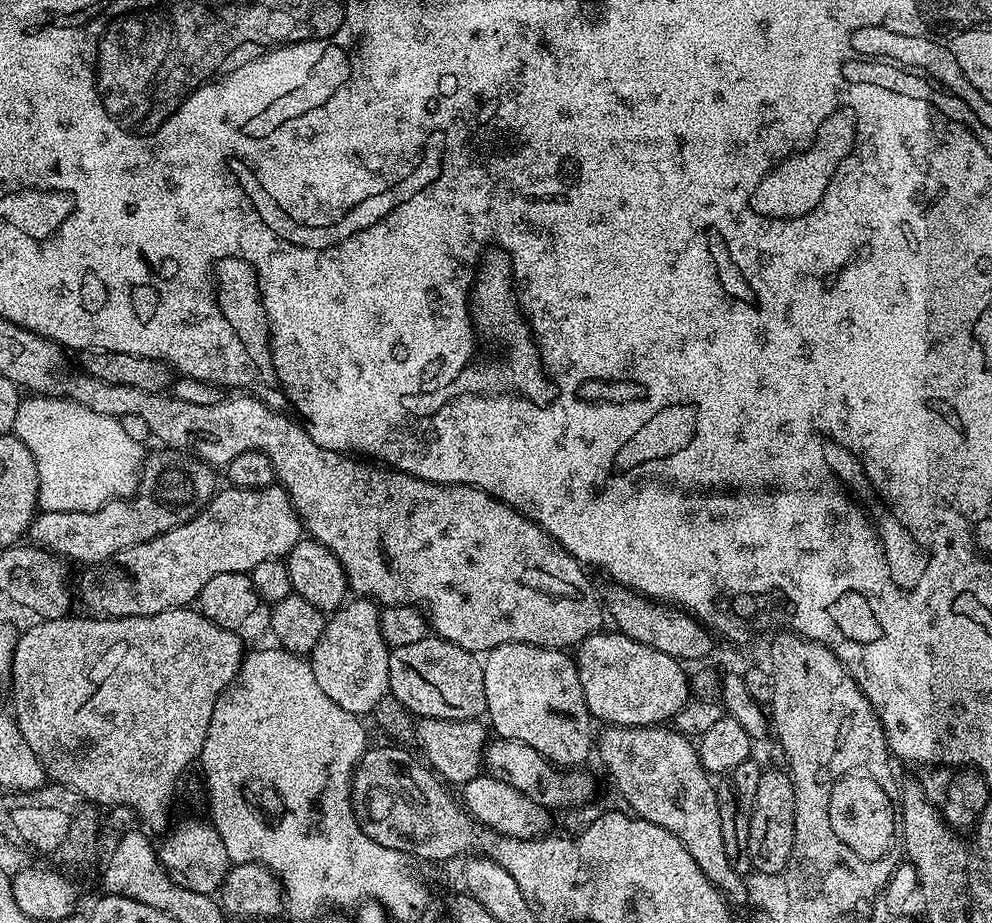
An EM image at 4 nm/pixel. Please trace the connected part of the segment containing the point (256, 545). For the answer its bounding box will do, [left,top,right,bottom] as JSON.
[80,486,302,618]

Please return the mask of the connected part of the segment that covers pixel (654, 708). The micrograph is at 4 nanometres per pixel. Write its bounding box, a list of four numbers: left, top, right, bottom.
[574,630,690,728]

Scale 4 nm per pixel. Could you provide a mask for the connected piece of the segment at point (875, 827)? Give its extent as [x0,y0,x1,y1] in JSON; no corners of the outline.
[829,770,898,863]

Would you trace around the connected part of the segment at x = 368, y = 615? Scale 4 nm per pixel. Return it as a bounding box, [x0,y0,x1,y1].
[310,598,389,718]

